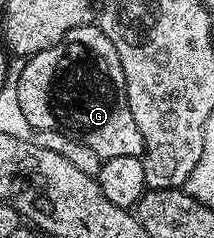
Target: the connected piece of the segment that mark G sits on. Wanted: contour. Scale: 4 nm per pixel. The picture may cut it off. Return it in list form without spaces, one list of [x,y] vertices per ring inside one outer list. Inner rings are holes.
[[[97,25],[77,26],[68,32],[68,36],[64,36],[64,40],[60,40],[60,44],[52,44],[52,48],[44,48],[44,52],[31,54],[24,64],[18,88],[20,109],[31,131],[64,132],[64,136],[72,136],[72,140],[88,144],[88,148],[92,148],[92,152],[103,160],[112,156],[139,156],[143,153],[140,128],[136,128],[132,108],[128,108],[126,103],[126,81],[120,68],[120,56],[116,56],[112,40],[108,40],[108,36],[104,36]]]

